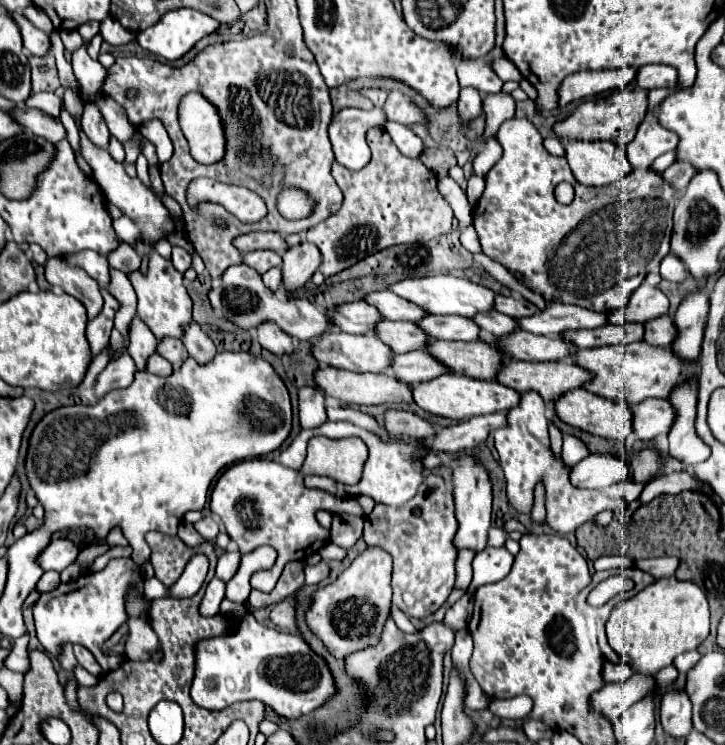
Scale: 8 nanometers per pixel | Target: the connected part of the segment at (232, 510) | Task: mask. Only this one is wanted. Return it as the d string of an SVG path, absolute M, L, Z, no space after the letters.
M245 460L227 468L211 492L209 506L211 512L221 518L229 538L237 542L241 554L253 552L263 544L269 544L277 550L279 556L275 566L267 572L255 572L251 576L251 586L261 592L273 590L287 562L311 556L327 544L329 530L317 522L317 510L347 510L347 514L365 518L363 508L355 498L335 500L335 496L327 496L327 492L303 488L303 484L299 484L299 472L291 472L291 468L271 460Z

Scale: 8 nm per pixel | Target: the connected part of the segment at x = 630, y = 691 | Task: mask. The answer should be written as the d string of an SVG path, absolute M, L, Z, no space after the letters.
M631 676L621 684L605 684L599 692L591 694L589 704L597 714L603 714L609 722L617 724L621 714L629 710L635 702L643 700L655 690L655 680L649 676Z

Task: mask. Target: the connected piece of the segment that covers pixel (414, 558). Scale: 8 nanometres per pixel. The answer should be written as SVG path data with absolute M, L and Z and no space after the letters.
M427 476L425 484L413 500L401 508L377 504L365 518L363 540L367 546L379 546L393 558L393 606L401 608L409 618L425 618L435 614L453 590L457 552L451 544L457 532L453 514L453 494L441 476Z

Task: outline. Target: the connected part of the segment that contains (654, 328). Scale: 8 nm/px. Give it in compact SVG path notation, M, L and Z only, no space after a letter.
M659 316L655 320L647 320L647 322L643 322L643 328L645 328L643 342L653 344L653 346L669 346L671 340L675 338L675 326L669 316Z

